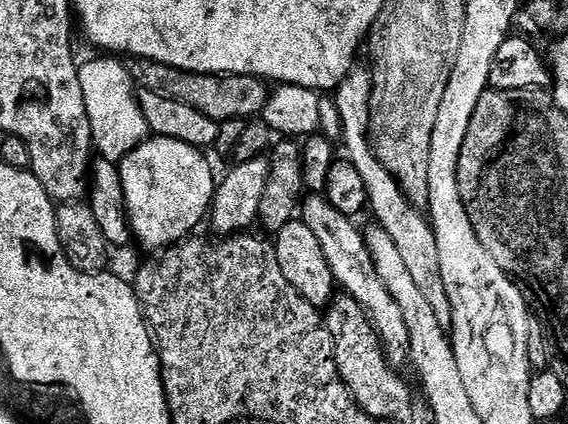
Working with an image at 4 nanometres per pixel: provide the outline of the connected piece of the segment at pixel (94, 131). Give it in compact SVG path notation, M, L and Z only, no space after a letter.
M112 54L101 55L101 60L88 60L79 65L82 98L86 98L86 114L90 118L93 149L103 159L123 160L127 152L144 143L149 135L146 114L142 114L138 86L128 73L128 64Z

